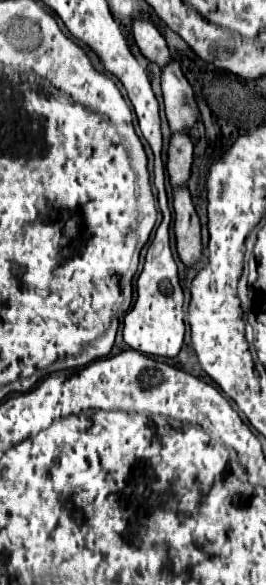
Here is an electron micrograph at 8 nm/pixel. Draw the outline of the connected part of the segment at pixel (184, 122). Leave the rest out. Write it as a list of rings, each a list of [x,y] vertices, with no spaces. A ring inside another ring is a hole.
[[[171,59],[161,69],[161,91],[171,131],[189,129],[191,125],[195,125],[197,107],[193,103],[193,91],[175,59]]]

